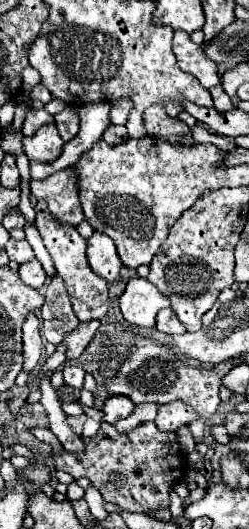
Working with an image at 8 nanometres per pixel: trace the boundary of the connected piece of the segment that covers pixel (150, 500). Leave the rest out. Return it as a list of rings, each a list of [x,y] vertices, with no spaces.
[[[103,422],[93,438],[81,438],[85,442],[83,452],[63,450],[57,454],[51,450],[55,470],[67,472],[75,480],[81,476],[89,478],[91,486],[95,486],[107,502],[113,502],[125,512],[149,512],[149,508],[159,508],[161,504],[169,506],[169,490],[175,482],[183,480],[187,468],[175,434],[157,430],[155,422],[139,424],[131,432],[119,432],[115,426]]]

